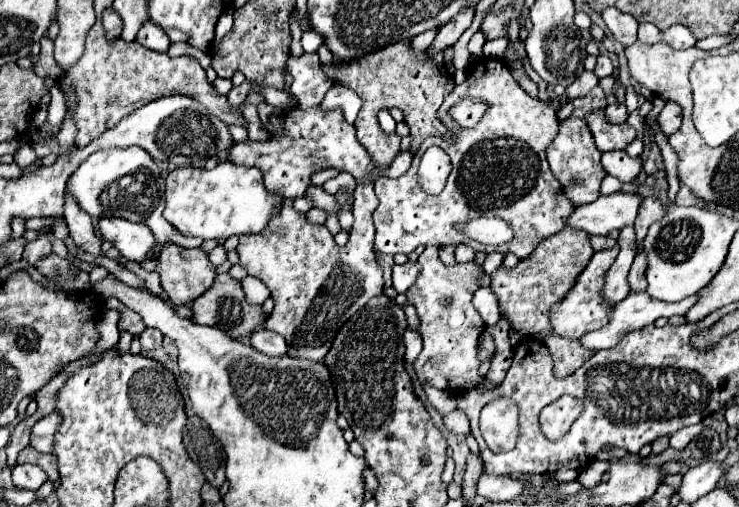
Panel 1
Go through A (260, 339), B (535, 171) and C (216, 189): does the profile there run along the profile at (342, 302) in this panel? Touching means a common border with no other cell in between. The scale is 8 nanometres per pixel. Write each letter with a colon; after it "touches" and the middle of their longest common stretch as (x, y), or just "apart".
A: touches (280, 335)
B: touches (373, 221)
C: touches (266, 224)

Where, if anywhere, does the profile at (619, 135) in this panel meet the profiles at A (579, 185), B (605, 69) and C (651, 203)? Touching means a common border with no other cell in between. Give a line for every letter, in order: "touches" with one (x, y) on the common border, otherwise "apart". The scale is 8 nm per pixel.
A: touches (592, 136)
B: apart
C: apart

